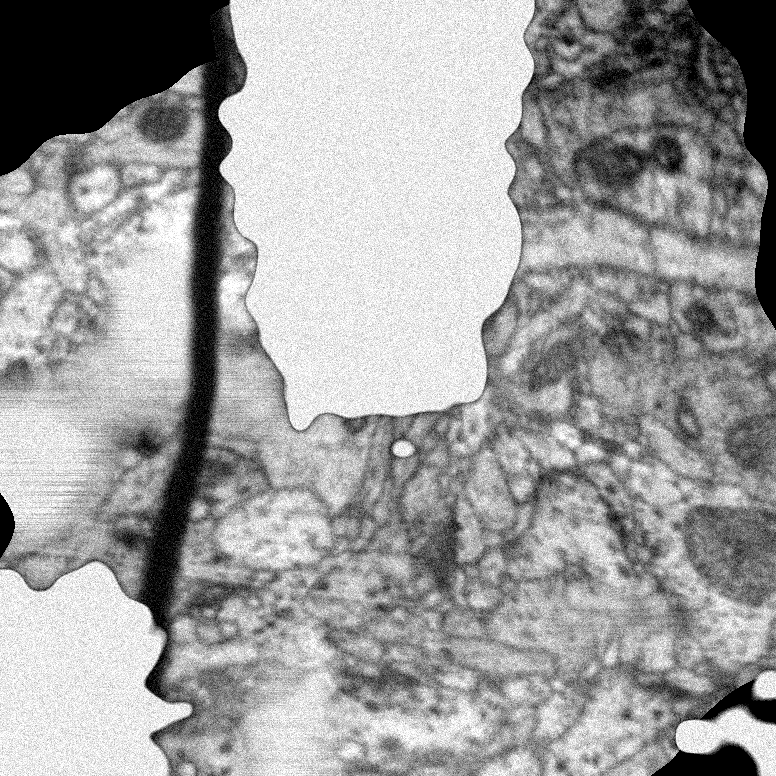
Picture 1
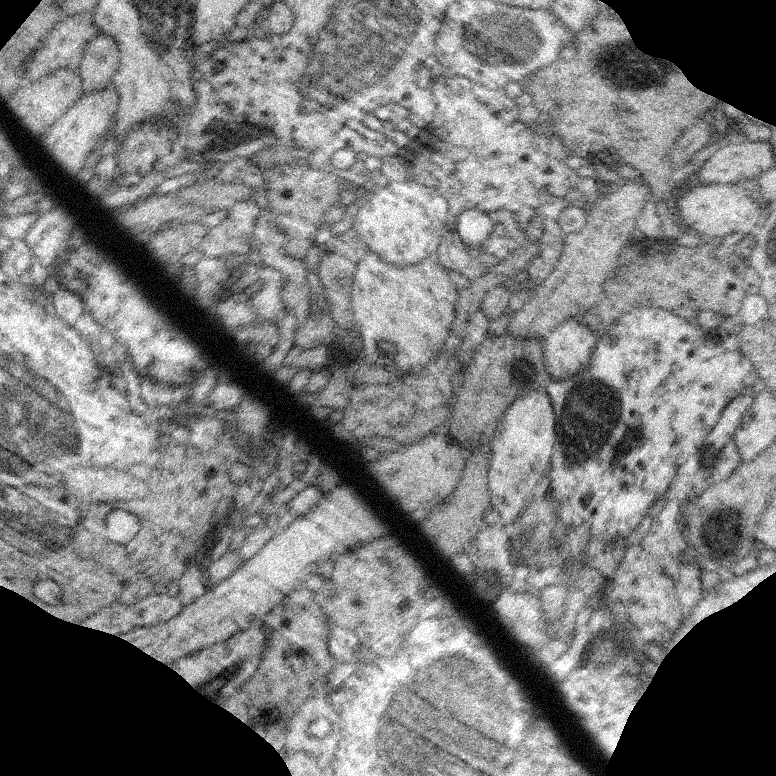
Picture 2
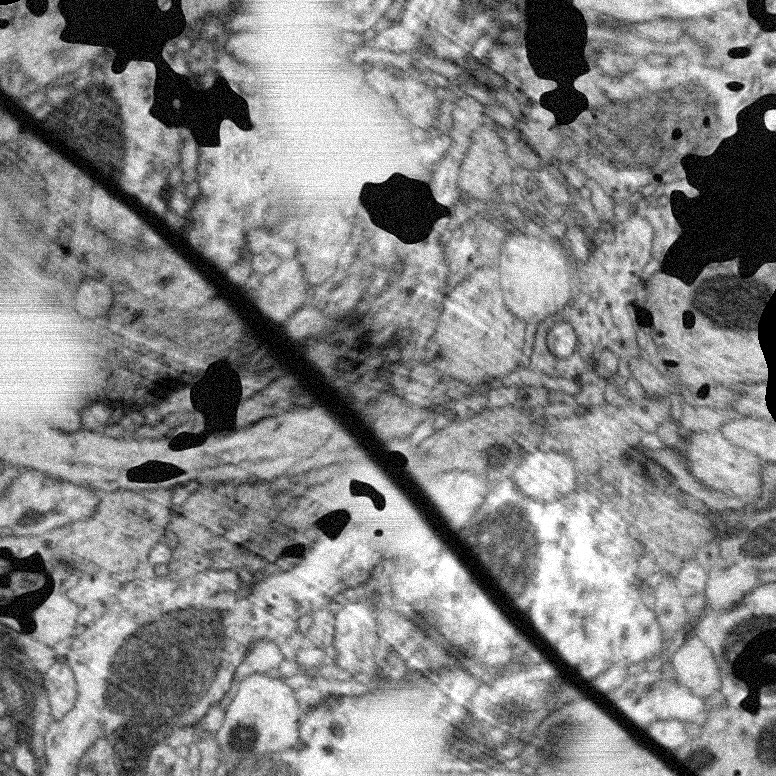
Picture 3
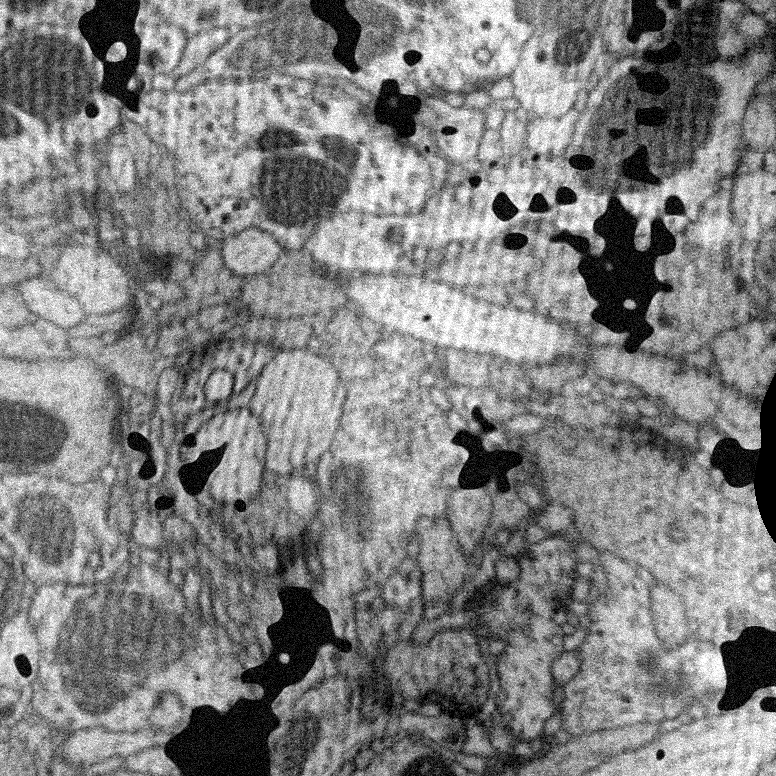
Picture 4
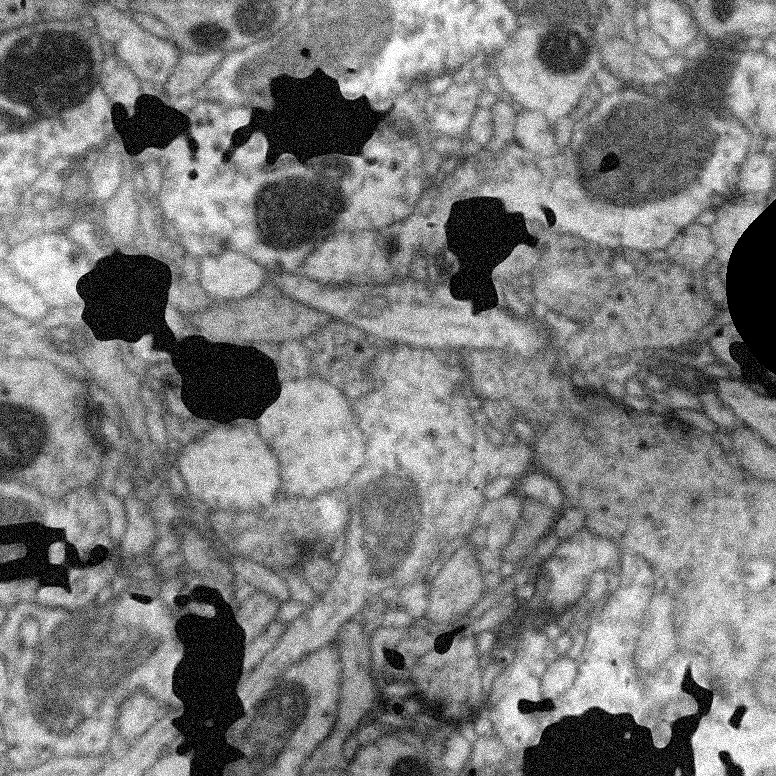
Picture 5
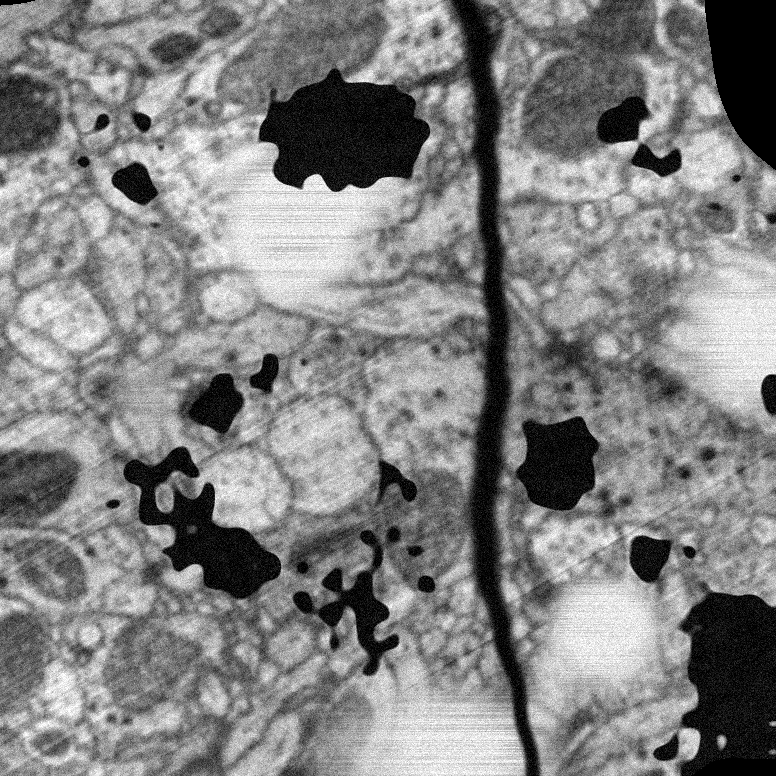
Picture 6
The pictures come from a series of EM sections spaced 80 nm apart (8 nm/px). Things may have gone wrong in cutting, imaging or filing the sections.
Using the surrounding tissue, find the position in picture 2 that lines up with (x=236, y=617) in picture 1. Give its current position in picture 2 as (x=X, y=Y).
(x=379, y=139)

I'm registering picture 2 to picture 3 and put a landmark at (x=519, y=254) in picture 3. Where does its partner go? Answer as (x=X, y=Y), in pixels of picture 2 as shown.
(x=379, y=213)

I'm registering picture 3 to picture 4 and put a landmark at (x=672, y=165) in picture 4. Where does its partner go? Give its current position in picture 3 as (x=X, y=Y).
(x=139, y=632)

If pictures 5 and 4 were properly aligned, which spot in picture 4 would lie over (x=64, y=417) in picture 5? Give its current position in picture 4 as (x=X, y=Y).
(x=92, y=418)

